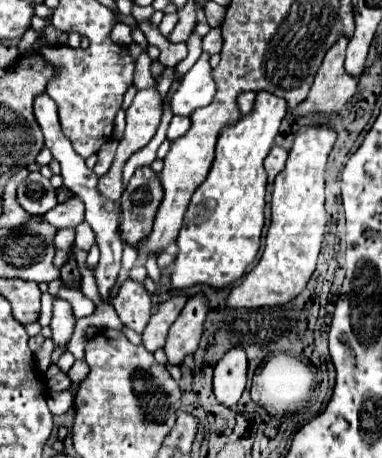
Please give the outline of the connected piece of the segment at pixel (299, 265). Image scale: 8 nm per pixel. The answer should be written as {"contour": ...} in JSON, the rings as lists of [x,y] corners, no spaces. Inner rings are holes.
{"contour":[[[303,127],[297,131],[285,169],[275,177],[271,199],[271,225],[265,235],[265,249],[259,263],[243,277],[241,285],[231,287],[227,307],[279,307],[293,301],[311,279],[325,231],[325,163],[335,143],[331,127]]]}

